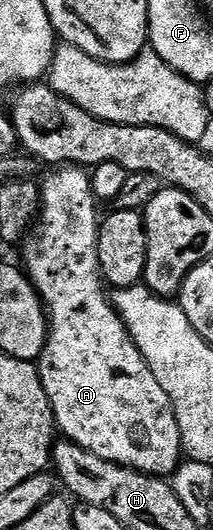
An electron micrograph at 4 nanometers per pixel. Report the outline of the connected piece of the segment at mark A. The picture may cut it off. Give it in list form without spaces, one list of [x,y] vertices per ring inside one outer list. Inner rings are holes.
[[[75,165],[53,171],[56,172],[42,183],[44,224],[40,227],[40,236],[29,245],[22,267],[46,304],[50,324],[48,342],[38,366],[56,414],[56,424],[65,440],[82,445],[82,449],[90,453],[98,453],[98,457],[106,461],[114,461],[120,467],[129,467],[144,475],[172,477],[181,467],[185,454],[183,433],[179,431],[171,398],[144,360],[123,317],[112,306],[101,276],[98,237],[102,219],[99,214],[96,216],[98,200],[92,188],[92,176]]]

